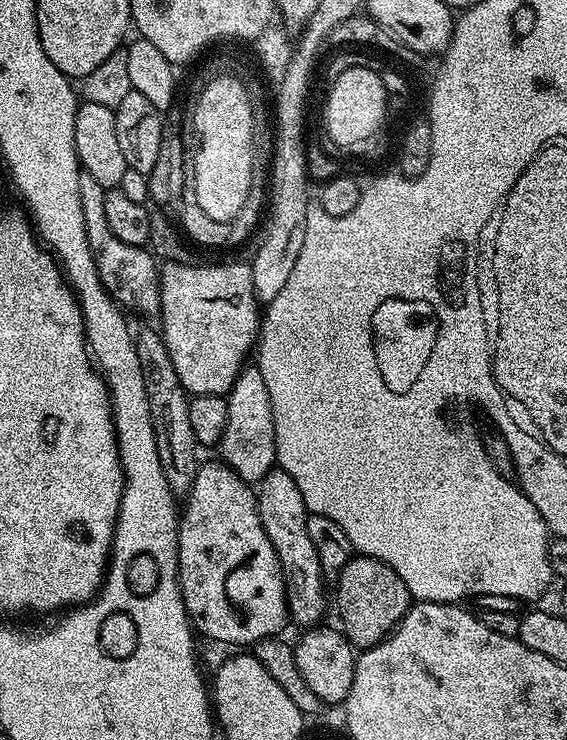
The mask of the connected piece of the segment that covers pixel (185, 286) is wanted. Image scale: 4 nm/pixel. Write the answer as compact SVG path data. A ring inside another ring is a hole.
M165 263L160 268L159 327L166 350L174 364L181 386L192 396L227 396L246 366L248 351L253 351L262 323L262 308L256 299L252 269L244 264Z

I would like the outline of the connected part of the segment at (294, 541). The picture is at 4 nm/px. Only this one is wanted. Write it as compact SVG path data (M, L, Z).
M277 466L260 479L255 493L262 530L266 530L266 538L270 538L270 546L274 546L274 554L278 554L278 562L282 566L291 623L319 625L323 621L320 619L324 616L324 607L330 604L330 600L324 597L326 574L318 562L318 550L314 542L310 542L310 513L306 502L302 502L302 490L298 490L294 478L286 474L284 467Z

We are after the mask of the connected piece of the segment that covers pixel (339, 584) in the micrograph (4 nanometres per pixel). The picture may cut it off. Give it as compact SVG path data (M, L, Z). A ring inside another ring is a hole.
M353 555L335 580L334 604L340 607L339 627L348 641L360 650L373 648L379 640L387 638L414 603L402 578L394 570L390 570L386 562L378 562L372 556Z

